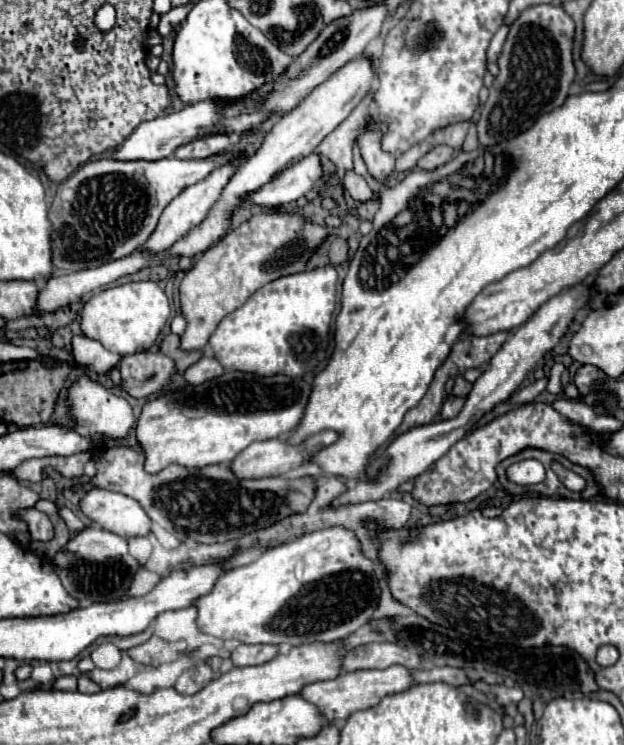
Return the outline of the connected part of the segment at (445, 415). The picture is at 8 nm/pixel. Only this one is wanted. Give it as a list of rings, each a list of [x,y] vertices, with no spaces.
[[[449,397],[443,407],[441,407],[441,419],[453,419],[457,417],[457,413],[461,411],[461,405],[465,403],[465,399],[461,397]]]

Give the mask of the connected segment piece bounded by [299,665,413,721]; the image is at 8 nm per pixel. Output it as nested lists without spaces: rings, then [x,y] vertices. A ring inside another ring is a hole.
[[[393,665],[389,669],[373,669],[373,671],[353,671],[353,673],[341,673],[337,679],[331,681],[315,681],[305,685],[299,695],[313,703],[317,707],[317,711],[327,719],[327,721],[337,721],[337,719],[347,719],[351,713],[361,711],[361,709],[369,709],[373,705],[377,705],[381,701],[381,697],[385,695],[393,695],[393,693],[401,693],[405,689],[409,689],[413,685],[411,673],[401,667],[401,665]]]

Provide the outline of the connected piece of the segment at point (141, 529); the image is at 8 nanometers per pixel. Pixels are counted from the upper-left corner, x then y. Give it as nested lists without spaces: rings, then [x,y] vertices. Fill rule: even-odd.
[[[93,487],[85,491],[79,507],[93,523],[125,539],[147,535],[151,531],[151,519],[147,513],[141,509],[141,505],[137,505],[137,501],[125,497],[123,493]]]

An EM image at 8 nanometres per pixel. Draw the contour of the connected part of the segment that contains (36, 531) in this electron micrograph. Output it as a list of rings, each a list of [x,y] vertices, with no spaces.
[[[25,509],[19,513],[21,519],[25,519],[29,523],[29,535],[35,541],[49,541],[53,537],[53,525],[47,519],[45,513],[37,511],[37,509]]]

